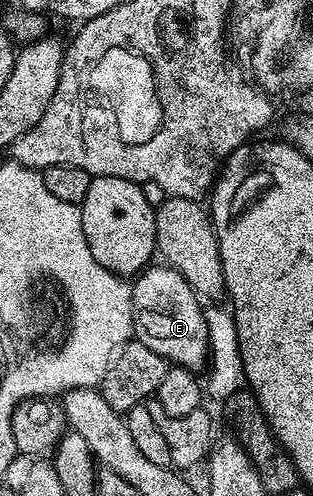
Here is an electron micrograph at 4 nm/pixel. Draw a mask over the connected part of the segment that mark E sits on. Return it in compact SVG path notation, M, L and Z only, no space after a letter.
M159 264L145 268L132 285L131 323L135 340L150 347L150 351L158 351L158 355L162 355L173 366L203 370L209 360L209 349L201 298L177 269Z

